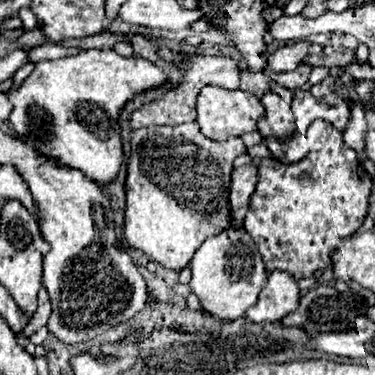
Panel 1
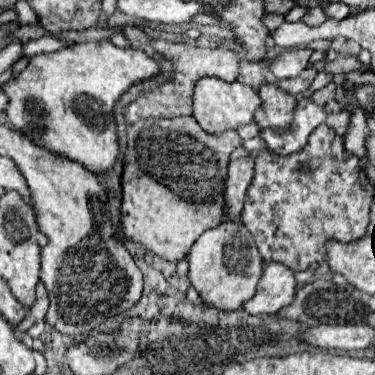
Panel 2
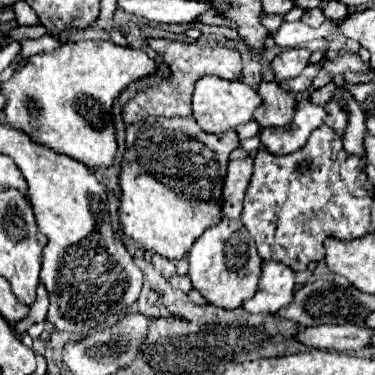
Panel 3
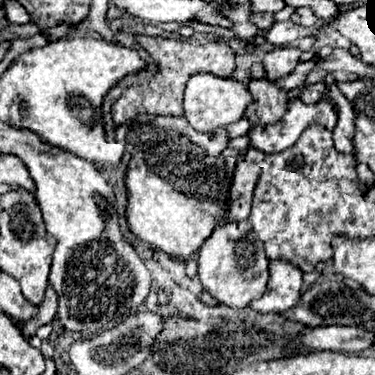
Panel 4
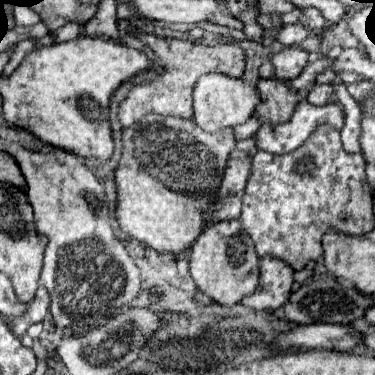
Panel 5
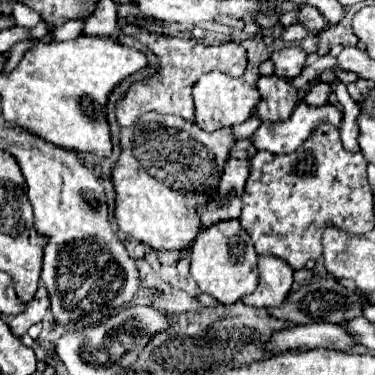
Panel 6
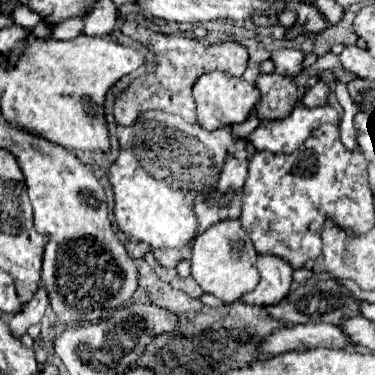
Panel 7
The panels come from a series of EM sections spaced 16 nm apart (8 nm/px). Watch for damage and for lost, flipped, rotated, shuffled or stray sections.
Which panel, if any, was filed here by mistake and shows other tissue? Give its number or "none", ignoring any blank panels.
none

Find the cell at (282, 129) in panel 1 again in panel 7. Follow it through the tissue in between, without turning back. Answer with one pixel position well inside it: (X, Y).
(279, 94)

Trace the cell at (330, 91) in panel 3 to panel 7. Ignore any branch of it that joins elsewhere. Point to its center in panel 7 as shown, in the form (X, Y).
(316, 97)

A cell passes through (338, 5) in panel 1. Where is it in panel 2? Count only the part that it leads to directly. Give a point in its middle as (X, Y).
(338, 11)

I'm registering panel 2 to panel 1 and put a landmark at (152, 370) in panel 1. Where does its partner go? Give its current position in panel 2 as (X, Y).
(149, 363)

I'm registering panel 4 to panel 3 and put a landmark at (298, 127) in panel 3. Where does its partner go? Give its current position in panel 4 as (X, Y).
(289, 126)

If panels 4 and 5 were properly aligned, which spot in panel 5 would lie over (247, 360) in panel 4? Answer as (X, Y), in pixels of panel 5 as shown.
(238, 359)

